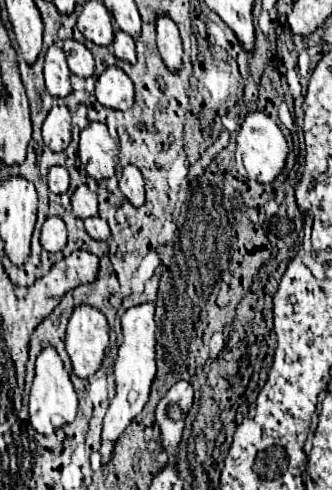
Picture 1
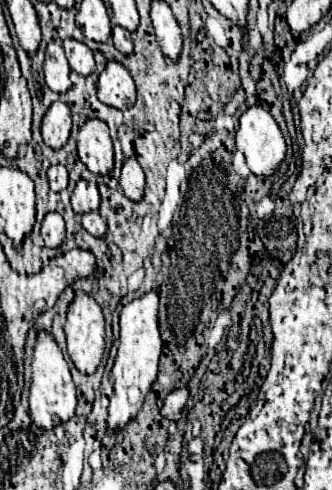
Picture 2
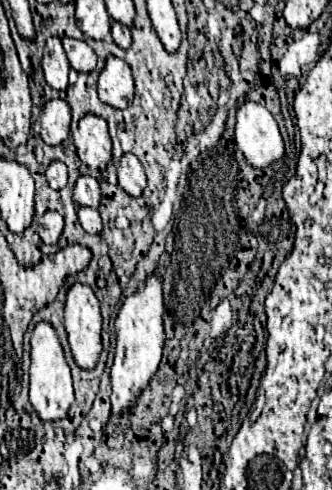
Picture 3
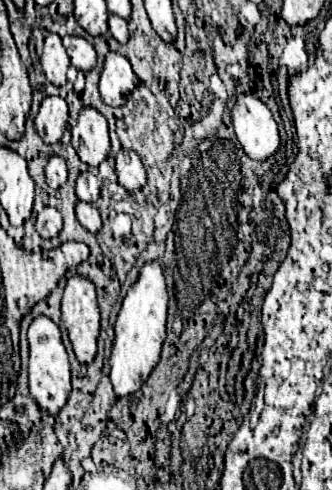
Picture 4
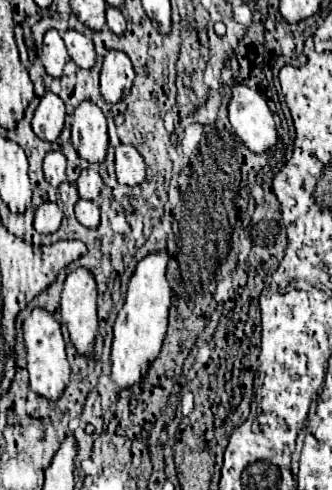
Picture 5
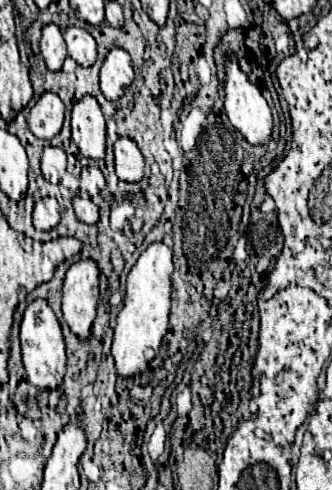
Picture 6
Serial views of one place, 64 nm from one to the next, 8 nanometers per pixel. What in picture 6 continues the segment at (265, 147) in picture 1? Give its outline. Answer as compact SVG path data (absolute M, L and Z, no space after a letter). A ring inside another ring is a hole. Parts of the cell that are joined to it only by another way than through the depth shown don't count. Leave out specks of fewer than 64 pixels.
M228 60L226 62L226 102L224 102L224 108L226 108L226 114L228 114L228 120L230 124L244 136L244 140L248 140L248 144L252 146L262 146L266 144L270 138L272 138L272 112L270 112L270 106L268 102L264 100L262 92L248 82L246 74L240 70L238 62L234 60Z

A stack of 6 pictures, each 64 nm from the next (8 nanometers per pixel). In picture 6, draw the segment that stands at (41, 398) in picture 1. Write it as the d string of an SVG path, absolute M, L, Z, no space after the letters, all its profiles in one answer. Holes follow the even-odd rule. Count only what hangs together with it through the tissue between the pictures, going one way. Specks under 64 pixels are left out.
M34 300L22 318L20 324L20 344L22 344L22 360L28 372L28 380L32 386L40 390L52 390L62 384L66 374L66 352L64 352L64 336L60 330L60 322L46 300Z

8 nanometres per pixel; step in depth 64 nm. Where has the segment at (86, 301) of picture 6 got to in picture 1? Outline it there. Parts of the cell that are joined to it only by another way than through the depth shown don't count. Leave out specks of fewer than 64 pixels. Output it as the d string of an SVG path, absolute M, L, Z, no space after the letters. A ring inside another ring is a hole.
M78 306L66 328L66 352L72 362L72 372L78 378L90 378L102 364L108 348L106 316L92 306Z

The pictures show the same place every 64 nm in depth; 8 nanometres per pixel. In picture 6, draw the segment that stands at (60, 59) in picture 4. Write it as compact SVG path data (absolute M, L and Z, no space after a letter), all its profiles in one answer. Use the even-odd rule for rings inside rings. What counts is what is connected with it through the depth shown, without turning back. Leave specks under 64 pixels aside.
M46 24L42 28L42 40L40 40L40 50L44 56L44 62L48 70L60 70L64 64L64 58L68 56L66 44L62 38L62 32L56 24Z

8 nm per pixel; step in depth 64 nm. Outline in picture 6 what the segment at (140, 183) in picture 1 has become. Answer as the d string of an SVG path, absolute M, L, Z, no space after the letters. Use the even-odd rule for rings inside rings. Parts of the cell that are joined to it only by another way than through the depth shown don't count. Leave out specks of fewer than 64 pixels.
M120 138L114 144L116 174L124 182L140 182L144 176L144 156L130 138Z

